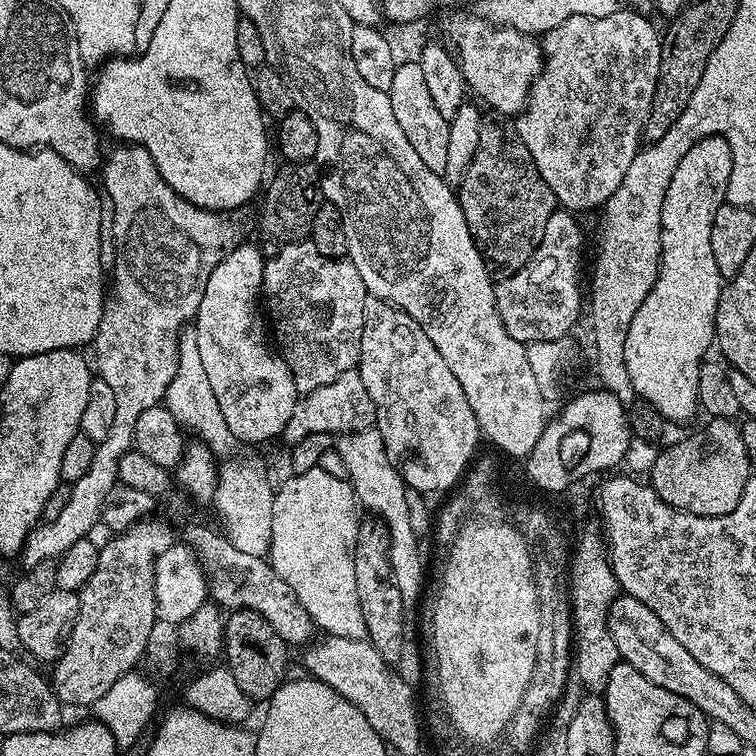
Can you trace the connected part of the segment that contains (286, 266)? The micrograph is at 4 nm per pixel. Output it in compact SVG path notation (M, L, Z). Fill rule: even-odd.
M311 239L299 240L284 248L277 248L265 259L262 296L266 301L266 312L270 317L270 328L274 333L278 351L284 361L292 360L288 369L292 372L297 393L301 388L318 390L316 384L326 386L343 372L353 371L356 366L352 360L359 365L356 328L364 328L360 323L360 296L369 296L366 286L360 288L361 282L362 274L358 274L351 260L322 254L322 250L318 250L318 246L312 243Z

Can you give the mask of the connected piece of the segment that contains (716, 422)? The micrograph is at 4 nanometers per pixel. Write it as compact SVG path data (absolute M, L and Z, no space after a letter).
M712 418L707 422L701 432L657 455L650 483L667 504L678 510L699 516L721 516L738 506L749 480L753 479L754 466L748 457L741 425L735 419Z

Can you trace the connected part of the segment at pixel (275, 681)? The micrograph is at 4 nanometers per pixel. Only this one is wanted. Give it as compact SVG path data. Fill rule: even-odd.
M237 608L227 613L224 621L222 656L226 666L233 672L238 685L253 702L267 702L285 683L284 671L288 668L290 645L270 626L270 622L258 610Z

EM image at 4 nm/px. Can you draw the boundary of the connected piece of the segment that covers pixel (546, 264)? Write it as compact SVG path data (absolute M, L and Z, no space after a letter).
M555 210L546 222L544 240L536 247L527 268L505 275L504 281L496 284L496 305L506 330L525 346L534 342L562 340L571 333L572 327L580 320L580 255L584 252L584 232L577 217L571 211Z

